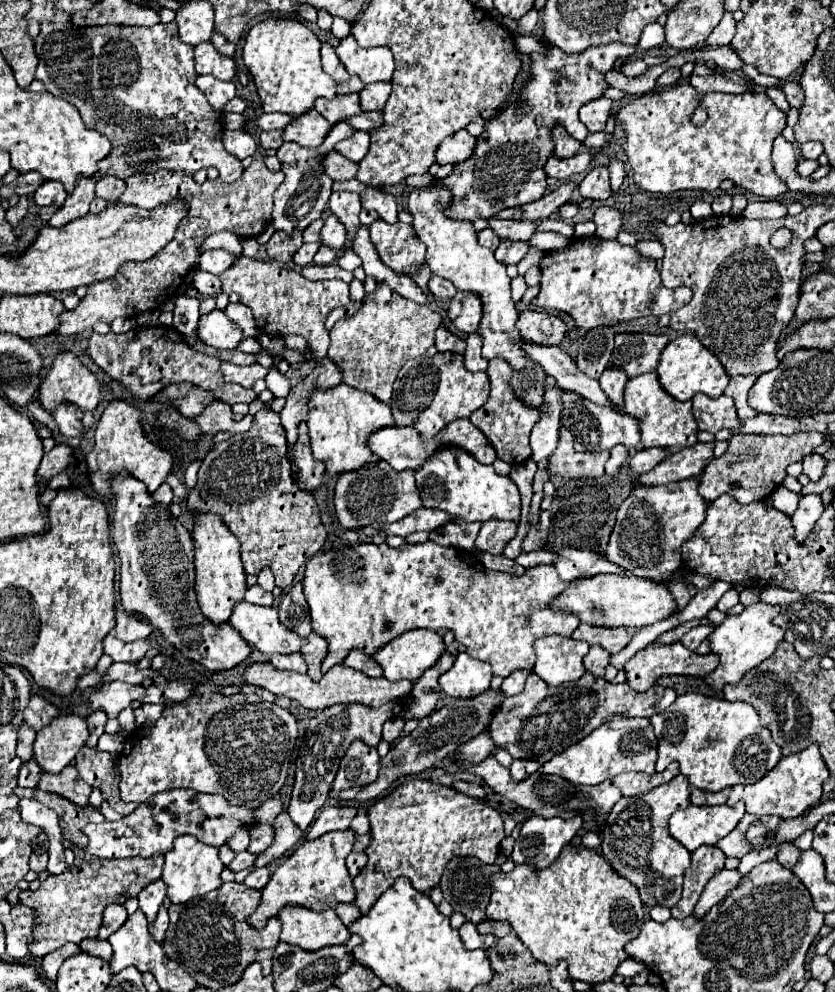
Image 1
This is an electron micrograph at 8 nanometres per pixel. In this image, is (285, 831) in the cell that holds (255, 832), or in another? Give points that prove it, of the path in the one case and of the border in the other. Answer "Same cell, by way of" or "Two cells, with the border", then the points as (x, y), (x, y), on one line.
Two cells, with the border (257, 856), (264, 853), (264, 851), (266, 851), (266, 849), (270, 847), (272, 841), (274, 840), (275, 833), (272, 824)

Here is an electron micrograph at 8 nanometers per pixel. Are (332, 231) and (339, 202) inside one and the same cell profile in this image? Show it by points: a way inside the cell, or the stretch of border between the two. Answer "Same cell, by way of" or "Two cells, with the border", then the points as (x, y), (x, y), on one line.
Two cells, with the border (332, 214), (333, 216), (339, 218), (341, 224), (345, 225), (347, 231), (346, 242), (344, 245), (345, 249)

